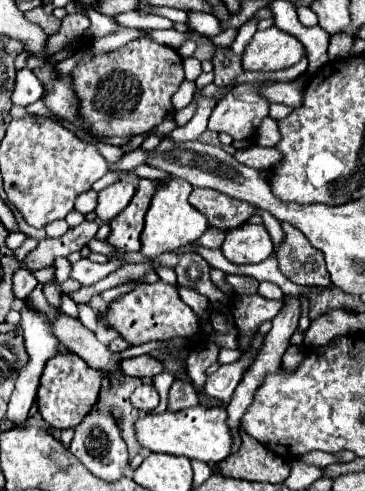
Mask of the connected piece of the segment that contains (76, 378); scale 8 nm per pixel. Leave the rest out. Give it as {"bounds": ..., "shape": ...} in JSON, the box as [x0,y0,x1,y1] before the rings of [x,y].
{"bounds":[37,350,103,430],"shape":[[[61,350],[55,358],[51,358],[47,362],[47,368],[43,370],[41,386],[37,392],[39,414],[55,430],[75,428],[83,420],[83,416],[95,406],[99,388],[101,388],[101,380],[103,380],[103,374],[99,370],[89,368],[85,364],[85,360],[81,360],[73,352]]]}

